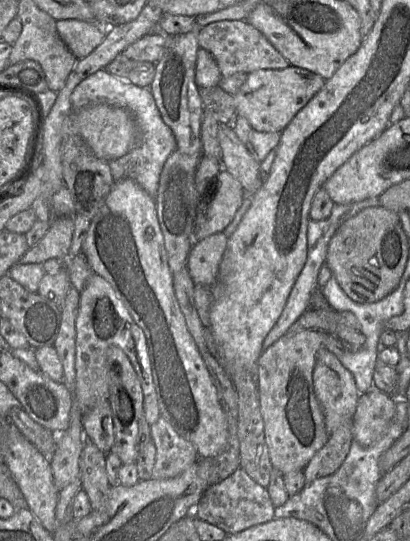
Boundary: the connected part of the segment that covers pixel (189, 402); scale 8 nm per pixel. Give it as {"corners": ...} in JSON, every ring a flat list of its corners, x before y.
{"corners":[[131,178,117,180,103,206,91,219,82,250,93,273,100,275,113,287,134,322,143,331,148,348,152,376,160,414,184,438,190,441,199,458,218,455,228,441,227,417,218,397,210,372,191,336,180,310,169,268,164,236,157,217,155,198]]}

